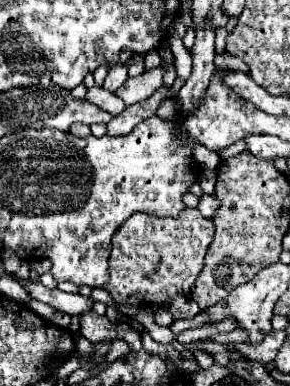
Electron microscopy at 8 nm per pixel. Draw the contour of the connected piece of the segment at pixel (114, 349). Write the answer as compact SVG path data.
M115 339L113 345L111 345L109 355L105 357L105 361L111 363L111 361L115 361L115 359L119 359L119 357L125 357L125 355L129 355L129 343L125 343L123 339Z

